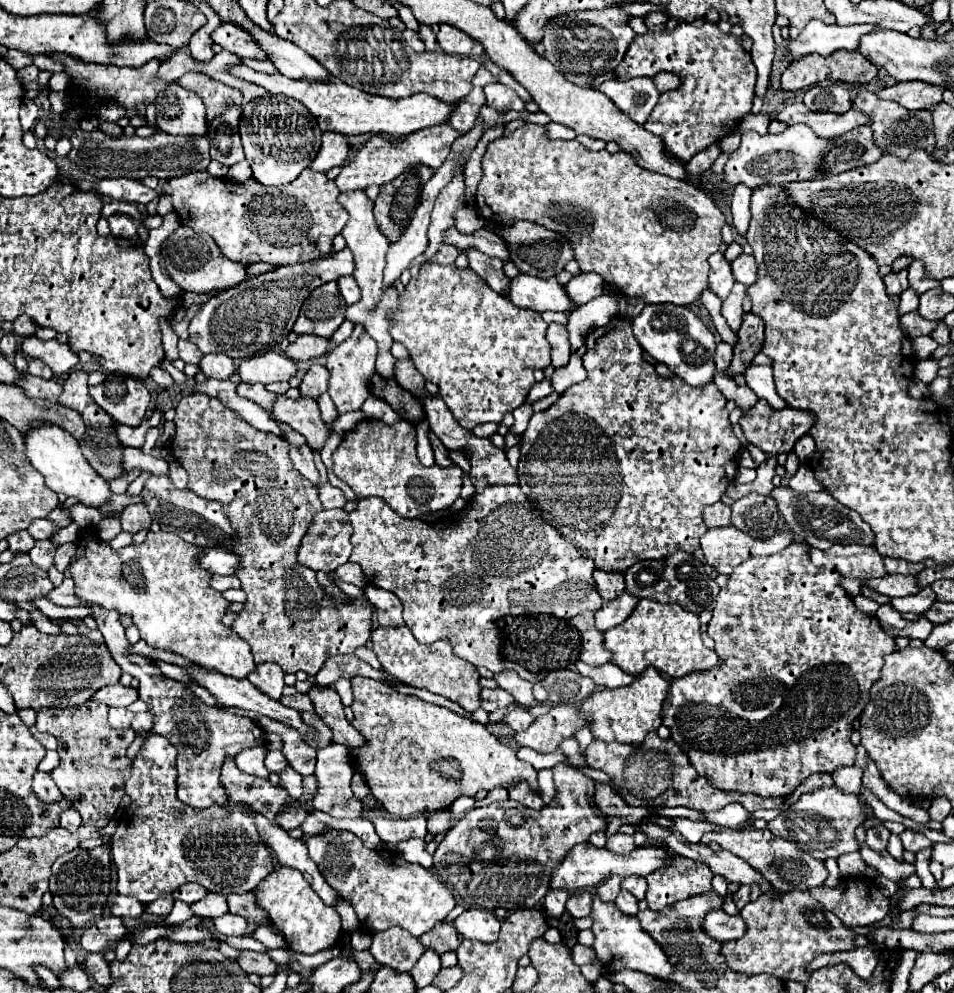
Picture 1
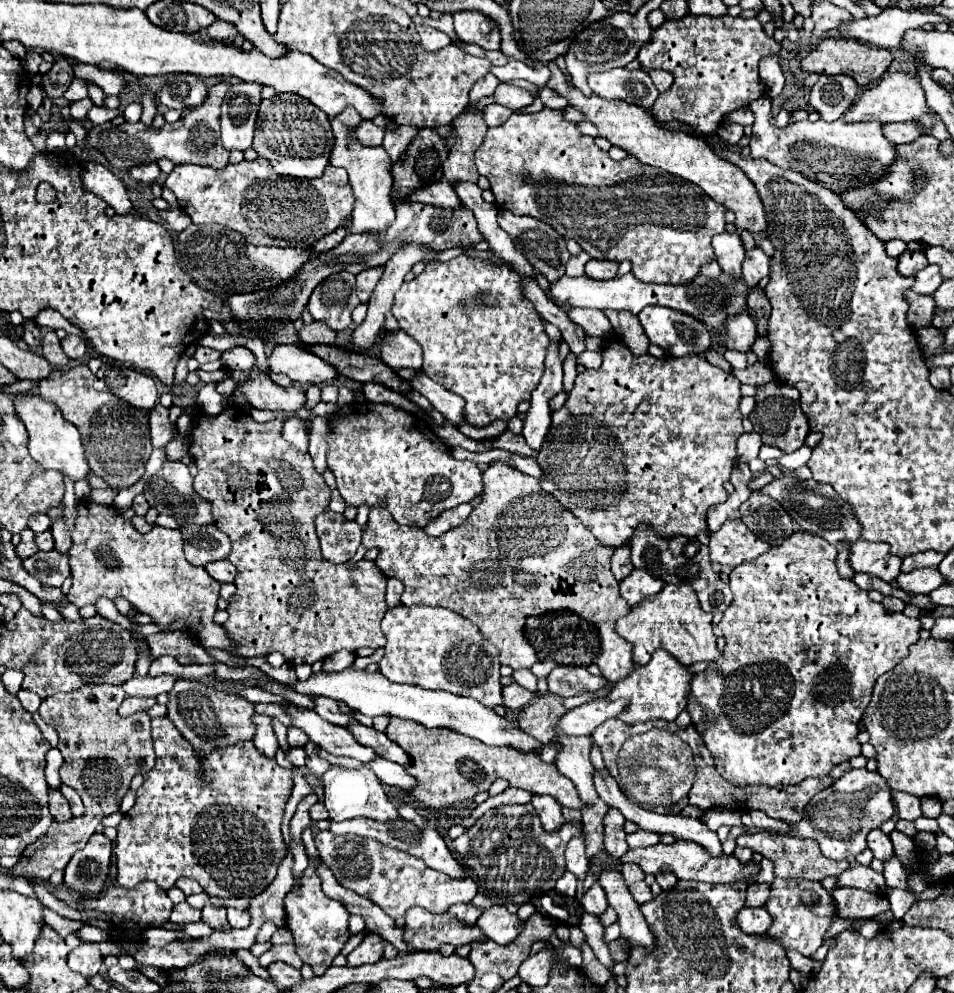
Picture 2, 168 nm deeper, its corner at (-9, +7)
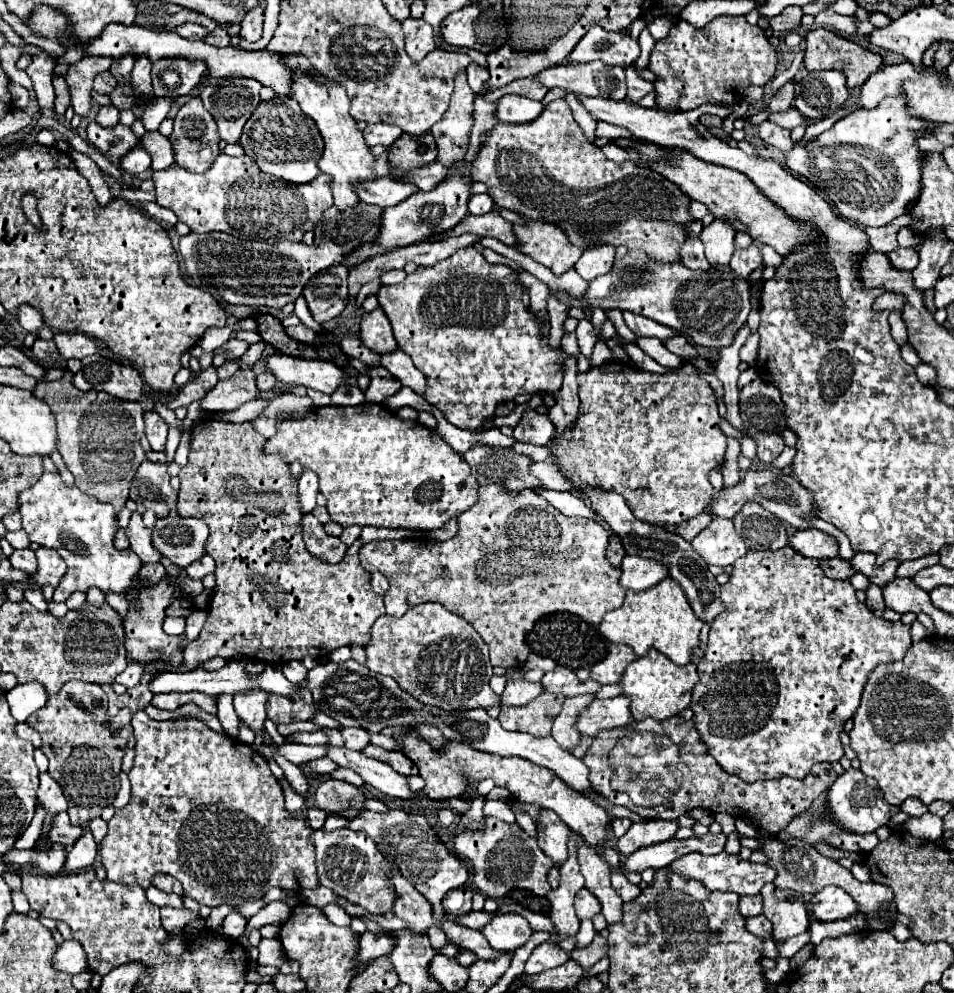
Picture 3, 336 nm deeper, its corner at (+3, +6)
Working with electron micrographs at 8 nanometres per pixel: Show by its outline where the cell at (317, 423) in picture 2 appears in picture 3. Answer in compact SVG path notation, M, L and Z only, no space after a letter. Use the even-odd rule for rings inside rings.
M304 469L300 479L298 479L298 487L300 487L300 503L304 513L310 513L316 507L316 493L318 493L318 477L312 469Z

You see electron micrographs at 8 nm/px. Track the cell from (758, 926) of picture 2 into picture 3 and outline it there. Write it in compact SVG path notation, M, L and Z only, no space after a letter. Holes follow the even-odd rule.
M756 915L756 917L748 917L746 919L746 929L758 937L768 939L772 935L772 923L764 917L764 915Z

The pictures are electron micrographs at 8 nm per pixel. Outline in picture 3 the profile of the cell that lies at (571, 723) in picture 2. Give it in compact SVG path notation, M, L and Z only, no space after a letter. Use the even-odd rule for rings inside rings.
M624 695L612 699L594 699L590 707L580 711L576 719L576 729L580 735L594 737L600 729L622 727L632 721L628 707L630 701Z

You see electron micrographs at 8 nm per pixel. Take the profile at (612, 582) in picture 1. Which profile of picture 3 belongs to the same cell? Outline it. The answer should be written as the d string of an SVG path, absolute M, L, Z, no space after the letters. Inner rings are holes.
M612 535L610 537L610 543L608 543L608 549L606 549L606 559L610 561L612 567L620 567L620 563L622 563L624 557L626 557L626 551L620 545L620 537Z

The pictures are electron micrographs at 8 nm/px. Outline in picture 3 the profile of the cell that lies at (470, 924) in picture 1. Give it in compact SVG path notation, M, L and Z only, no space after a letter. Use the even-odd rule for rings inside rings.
M498 913L480 931L488 939L490 947L496 951L518 949L532 935L532 927L528 925L528 921L516 913Z

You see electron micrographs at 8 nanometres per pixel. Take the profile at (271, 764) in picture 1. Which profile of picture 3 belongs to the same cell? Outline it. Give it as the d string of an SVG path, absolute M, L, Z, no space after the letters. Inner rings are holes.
M324 757L324 759L300 763L300 769L302 769L302 771L314 771L314 773L318 773L318 775L328 775L328 773L332 773L332 771L336 769L336 765Z

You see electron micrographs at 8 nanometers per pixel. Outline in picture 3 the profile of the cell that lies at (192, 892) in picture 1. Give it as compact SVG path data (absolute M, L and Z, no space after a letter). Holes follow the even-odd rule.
M156 875L156 877L152 879L152 883L154 883L154 887L158 887L158 889L162 889L162 891L166 891L166 893L184 895L184 889L182 889L180 881L176 881L176 879L170 877L170 875Z

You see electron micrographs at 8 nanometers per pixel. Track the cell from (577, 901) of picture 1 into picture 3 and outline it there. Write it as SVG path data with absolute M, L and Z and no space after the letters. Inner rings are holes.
M582 889L576 895L574 907L576 907L578 919L592 919L596 913L600 913L600 903L598 903L598 899L588 889Z

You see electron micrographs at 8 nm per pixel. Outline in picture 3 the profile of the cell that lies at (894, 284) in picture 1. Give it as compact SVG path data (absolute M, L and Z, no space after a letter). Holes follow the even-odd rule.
M894 249L892 253L888 253L888 259L892 261L892 265L900 271L912 271L918 265L918 251L916 249Z

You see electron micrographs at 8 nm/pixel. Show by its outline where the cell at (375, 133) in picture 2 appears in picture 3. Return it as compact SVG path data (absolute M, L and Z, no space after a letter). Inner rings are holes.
M374 123L364 129L364 141L370 147L392 145L400 135L402 135L402 129L396 129L394 125L388 125L388 123Z

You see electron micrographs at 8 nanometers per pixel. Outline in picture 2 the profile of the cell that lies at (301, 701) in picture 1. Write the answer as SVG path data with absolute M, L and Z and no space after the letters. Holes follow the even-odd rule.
M314 696L314 702L316 702L316 714L322 720L328 720L330 724L336 724L340 728L348 728L348 724L352 724L350 714L340 712L340 706L336 700L330 700L324 696Z

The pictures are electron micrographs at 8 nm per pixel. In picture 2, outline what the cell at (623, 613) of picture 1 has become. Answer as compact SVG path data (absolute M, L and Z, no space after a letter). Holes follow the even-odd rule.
M634 570L630 576L626 576L620 582L620 596L630 604L636 606L638 602L642 602L646 596L658 594L664 588L664 582L656 576L652 576L650 572L640 572Z

